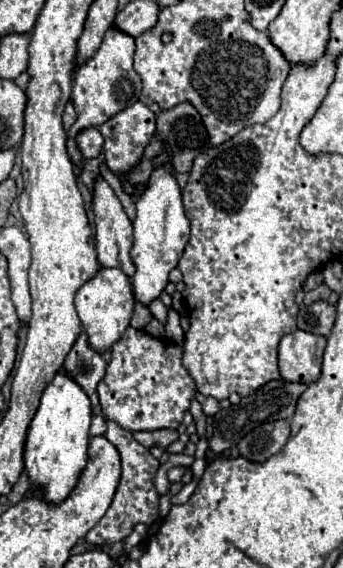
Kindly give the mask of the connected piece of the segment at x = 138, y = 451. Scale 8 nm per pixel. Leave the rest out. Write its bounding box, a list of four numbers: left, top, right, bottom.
[86,420,158,546]

